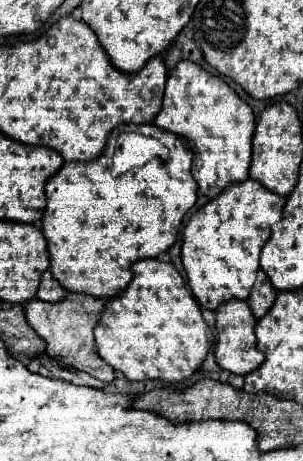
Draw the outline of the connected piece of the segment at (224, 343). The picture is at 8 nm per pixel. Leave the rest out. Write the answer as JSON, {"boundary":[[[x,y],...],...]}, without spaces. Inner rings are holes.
{"boundary":[[[229,299],[221,303],[221,307],[215,309],[215,321],[217,321],[217,345],[215,345],[215,359],[221,369],[227,369],[237,375],[245,375],[253,369],[257,369],[263,363],[263,353],[257,351],[255,345],[255,317],[249,309],[247,301],[241,299]]]}

